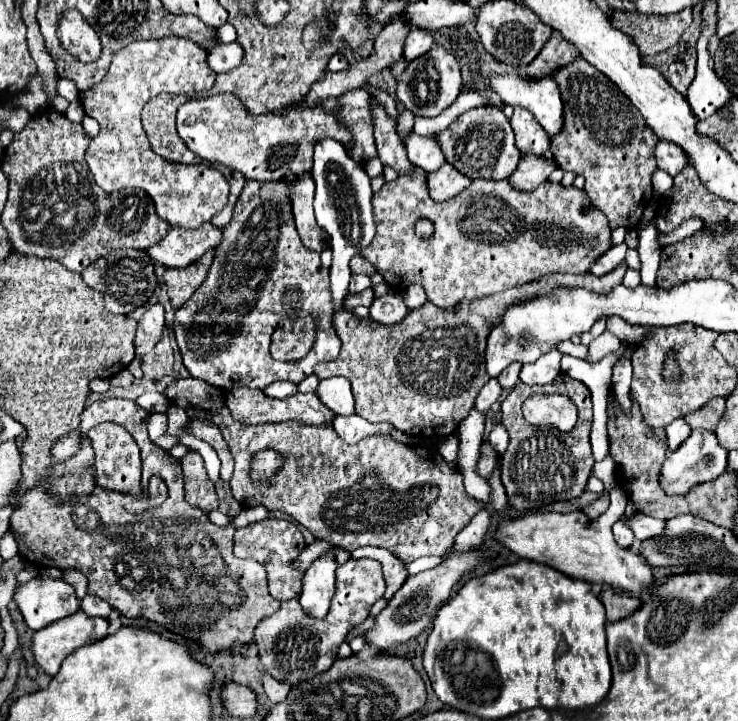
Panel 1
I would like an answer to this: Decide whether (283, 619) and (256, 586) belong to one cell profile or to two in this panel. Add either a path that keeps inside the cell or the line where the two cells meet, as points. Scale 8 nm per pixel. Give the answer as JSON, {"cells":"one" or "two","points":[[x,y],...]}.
{"cells":"two","points":[[253,645],[254,630],[256,629],[256,626],[262,620],[264,620],[264,618],[267,618],[268,616],[275,614],[280,609],[281,601]]}

